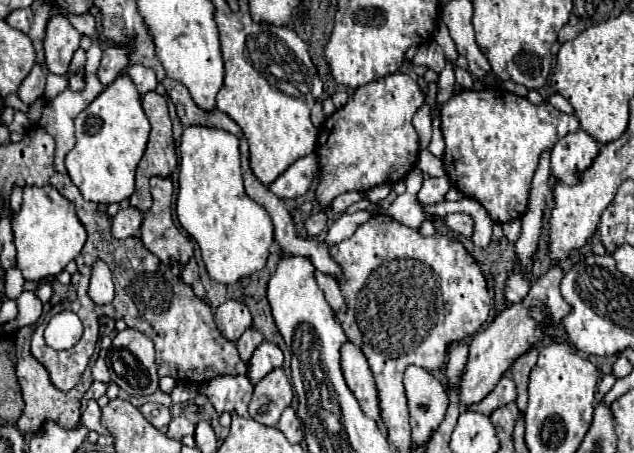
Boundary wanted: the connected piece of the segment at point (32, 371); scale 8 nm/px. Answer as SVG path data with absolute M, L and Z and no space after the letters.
M24 326L24 328L20 328L16 332L16 356L18 356L16 376L18 376L18 382L22 386L22 394L24 394L24 402L26 402L26 408L24 408L22 416L20 416L20 420L16 422L18 430L22 430L22 436L36 434L42 428L42 424L46 424L46 422L56 422L62 428L78 426L80 424L80 400L82 400L84 392L90 388L90 384L92 384L90 370L86 370L82 374L80 382L70 392L62 392L62 390L52 386L52 382L50 382L50 378L46 374L46 368L42 364L38 364L30 354L30 336L32 336L35 326Z

